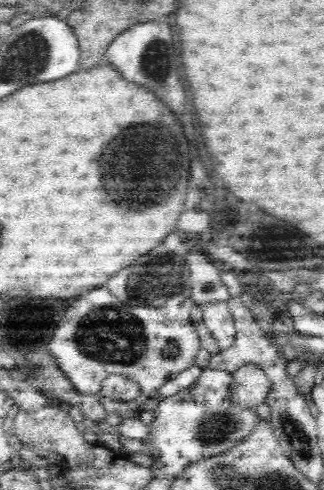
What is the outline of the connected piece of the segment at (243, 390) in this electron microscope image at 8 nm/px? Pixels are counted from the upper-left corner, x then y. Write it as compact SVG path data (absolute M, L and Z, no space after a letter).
M245 364L231 375L229 397L234 406L254 409L266 403L271 394L272 385L259 366Z

